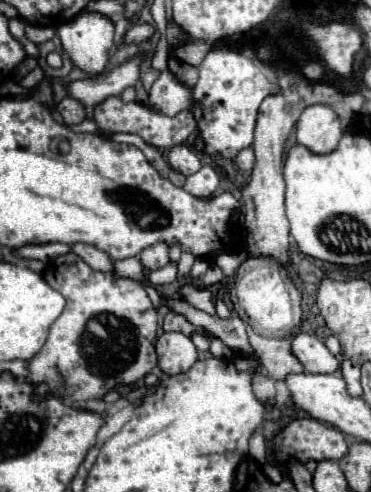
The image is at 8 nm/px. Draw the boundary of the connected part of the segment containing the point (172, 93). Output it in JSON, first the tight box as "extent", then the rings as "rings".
{"extent":[148,69,192,115],"rings":[[[168,69],[162,71],[150,89],[148,105],[164,115],[176,115],[178,111],[190,107],[190,103],[192,91],[182,81],[178,81]]]}

